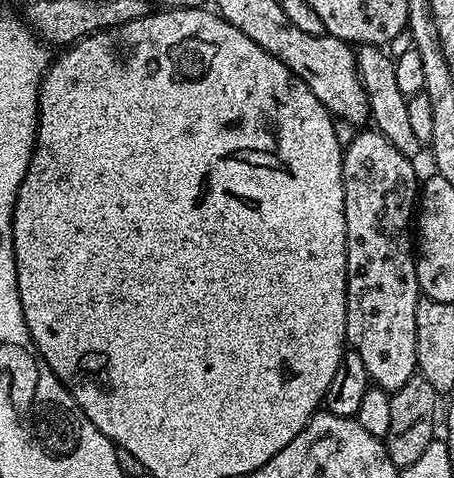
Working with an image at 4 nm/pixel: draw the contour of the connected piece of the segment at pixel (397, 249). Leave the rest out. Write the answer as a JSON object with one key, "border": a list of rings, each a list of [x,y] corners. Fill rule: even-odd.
{"border":[[[365,127],[362,131],[354,132],[351,143],[344,146],[341,158],[341,178],[343,179],[343,191],[345,192],[345,234],[347,235],[347,271],[345,272],[345,340],[348,348],[363,359],[363,367],[367,367],[367,375],[370,382],[378,389],[386,389],[393,394],[397,389],[403,387],[409,379],[417,373],[417,348],[415,347],[415,307],[419,300],[417,285],[417,262],[415,260],[415,237],[411,232],[411,226],[415,221],[415,206],[419,198],[419,177],[414,162],[391,139],[377,132],[372,127]]]}

